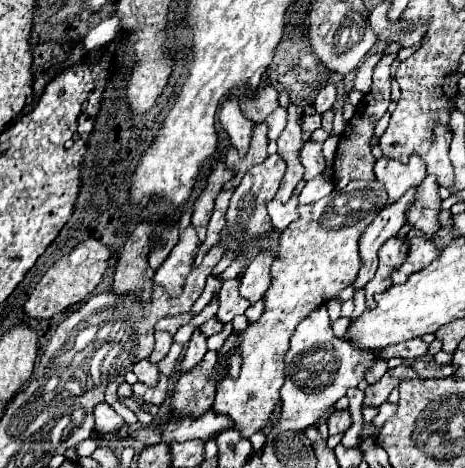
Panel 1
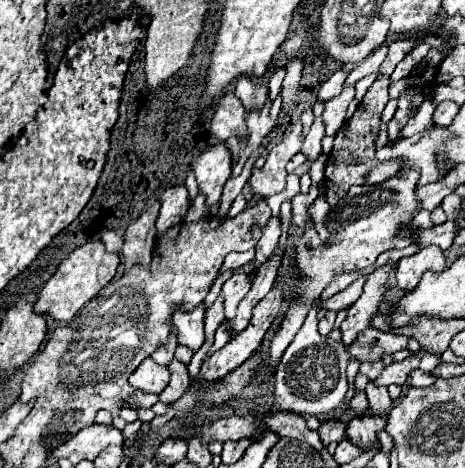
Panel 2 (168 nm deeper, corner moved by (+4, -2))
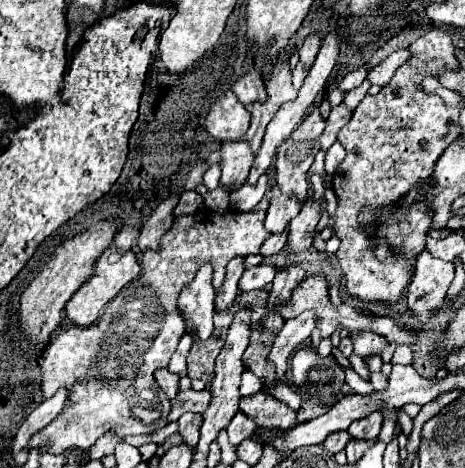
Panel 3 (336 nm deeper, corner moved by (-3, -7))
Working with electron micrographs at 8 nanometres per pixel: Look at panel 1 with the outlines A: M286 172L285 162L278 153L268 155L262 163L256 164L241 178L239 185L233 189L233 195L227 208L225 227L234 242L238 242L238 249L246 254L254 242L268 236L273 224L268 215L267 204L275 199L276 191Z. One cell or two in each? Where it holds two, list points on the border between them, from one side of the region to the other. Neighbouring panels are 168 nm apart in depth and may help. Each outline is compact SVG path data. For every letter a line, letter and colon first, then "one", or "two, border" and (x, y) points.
A: one

